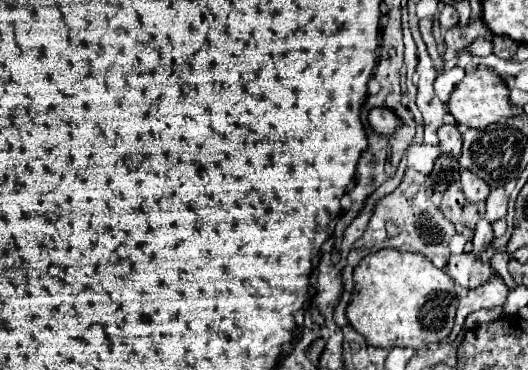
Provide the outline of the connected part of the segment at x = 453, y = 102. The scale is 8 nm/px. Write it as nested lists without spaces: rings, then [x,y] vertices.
[[[476,68],[470,70],[464,80],[454,88],[450,100],[448,100],[448,110],[456,118],[458,124],[464,124],[468,128],[486,128],[488,124],[498,122],[500,118],[512,116],[512,106],[510,106],[510,90],[506,82],[490,68]]]

